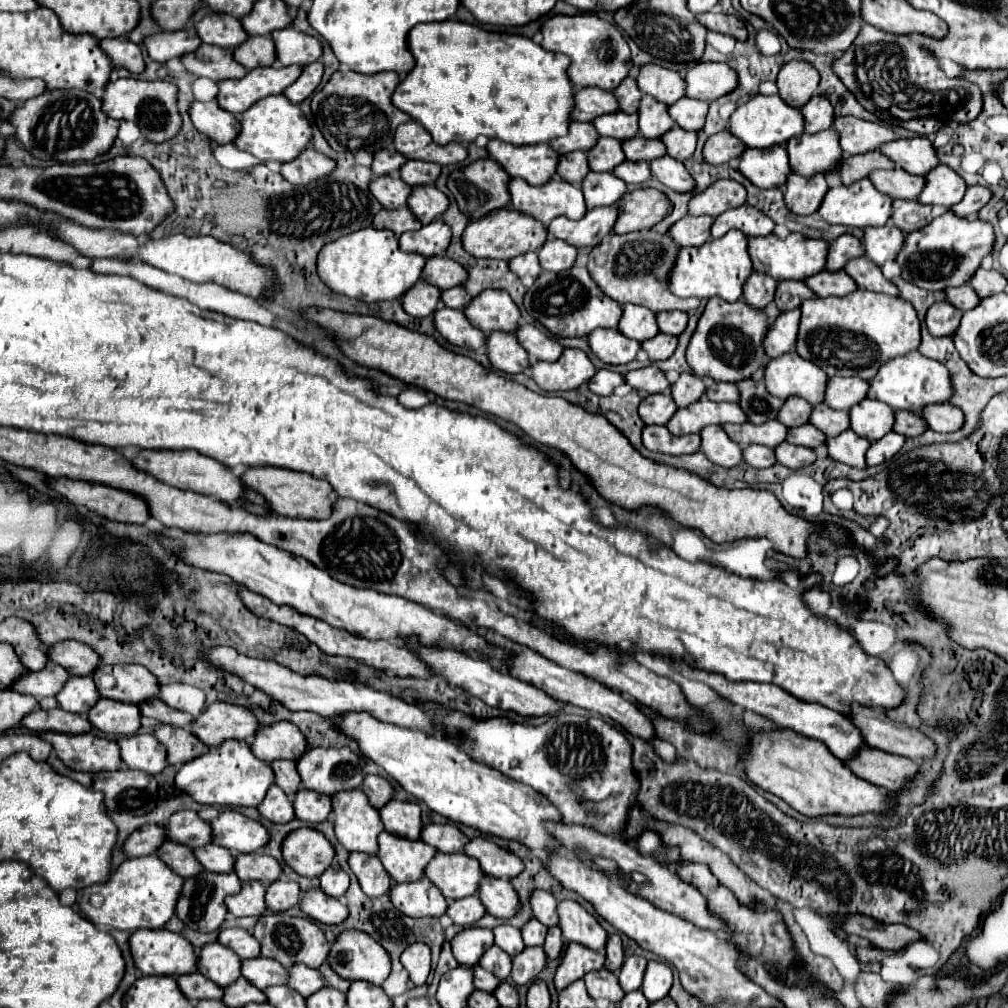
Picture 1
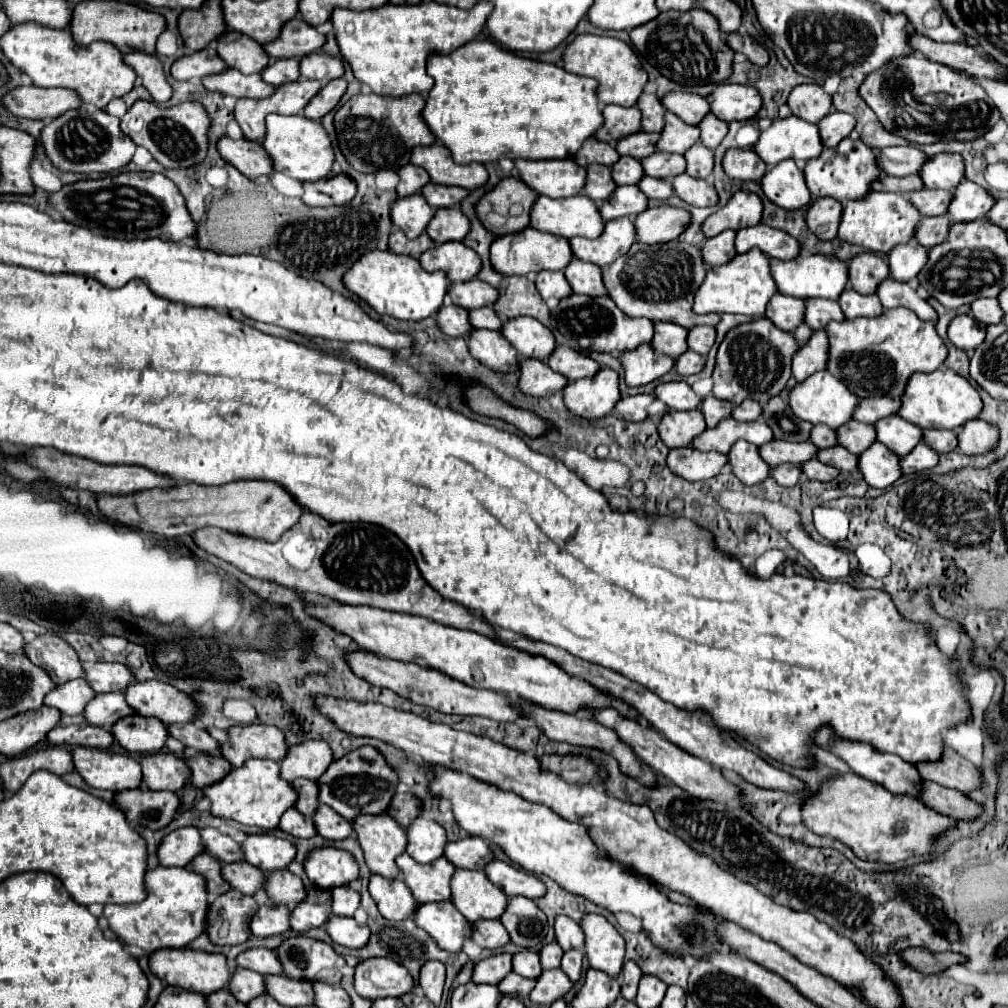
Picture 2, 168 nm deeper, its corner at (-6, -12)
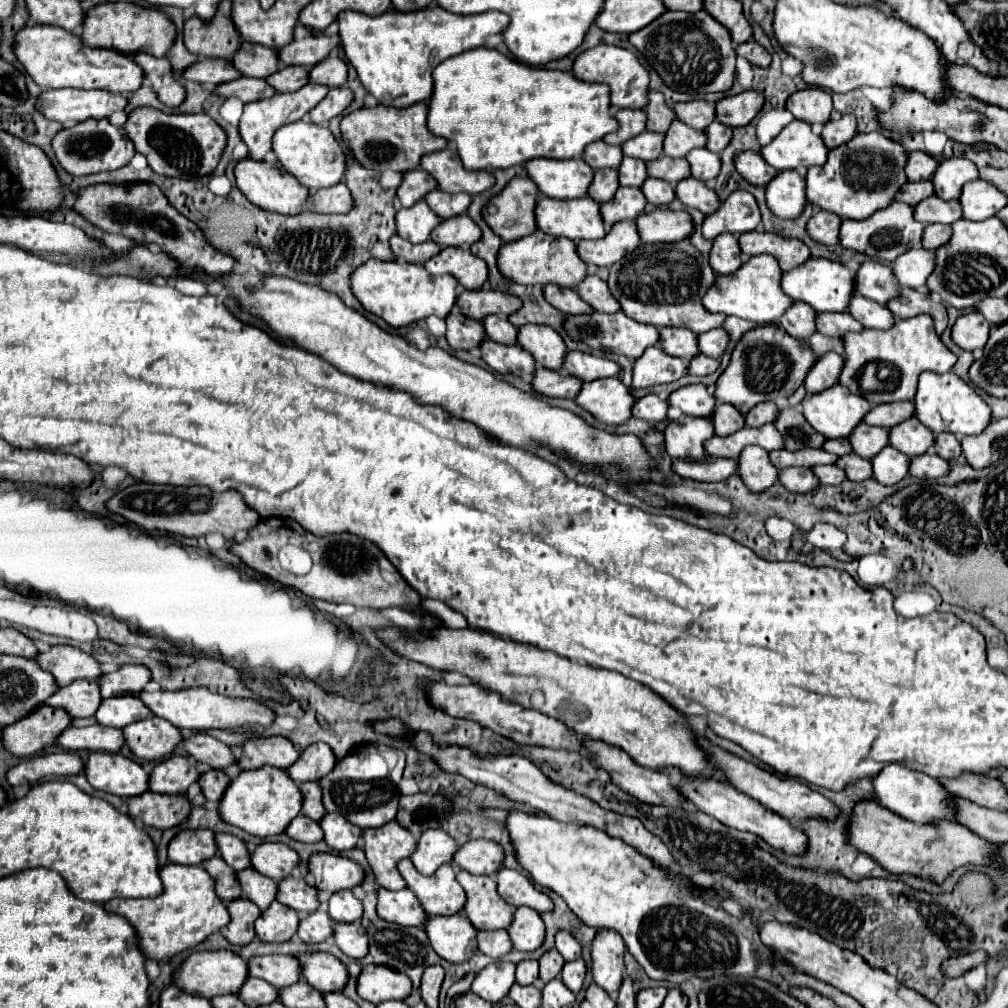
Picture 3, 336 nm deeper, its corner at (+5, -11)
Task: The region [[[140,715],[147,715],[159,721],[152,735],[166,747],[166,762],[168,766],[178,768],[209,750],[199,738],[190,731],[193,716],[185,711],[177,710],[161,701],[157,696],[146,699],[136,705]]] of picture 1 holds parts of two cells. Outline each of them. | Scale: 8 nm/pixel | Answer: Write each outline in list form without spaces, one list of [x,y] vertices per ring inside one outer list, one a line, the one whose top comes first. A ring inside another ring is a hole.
[[[157,696],[146,699],[136,706],[141,711],[140,715],[147,715],[147,717],[157,719],[159,723],[176,727],[190,728],[190,723],[194,719],[190,713],[170,707],[170,705],[161,701]]]
[[[159,723],[152,735],[166,747],[168,766],[174,766],[176,769],[194,756],[199,756],[202,752],[209,750],[207,745],[191,733],[190,728]]]

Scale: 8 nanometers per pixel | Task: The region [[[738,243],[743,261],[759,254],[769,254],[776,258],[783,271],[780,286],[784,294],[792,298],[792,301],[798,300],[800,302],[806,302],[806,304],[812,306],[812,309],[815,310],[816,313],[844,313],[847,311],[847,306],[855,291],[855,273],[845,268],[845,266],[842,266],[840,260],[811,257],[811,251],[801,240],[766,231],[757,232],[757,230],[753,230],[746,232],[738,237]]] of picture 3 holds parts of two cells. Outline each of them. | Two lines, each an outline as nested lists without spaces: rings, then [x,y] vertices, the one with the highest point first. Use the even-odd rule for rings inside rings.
[[[766,231],[746,232],[738,237],[738,243],[743,261],[759,254],[769,254],[776,258],[782,271],[795,269],[811,257],[811,251],[801,240]]]
[[[809,257],[803,265],[783,271],[780,286],[792,301],[806,302],[816,313],[844,313],[855,291],[855,273],[842,266],[840,260]]]

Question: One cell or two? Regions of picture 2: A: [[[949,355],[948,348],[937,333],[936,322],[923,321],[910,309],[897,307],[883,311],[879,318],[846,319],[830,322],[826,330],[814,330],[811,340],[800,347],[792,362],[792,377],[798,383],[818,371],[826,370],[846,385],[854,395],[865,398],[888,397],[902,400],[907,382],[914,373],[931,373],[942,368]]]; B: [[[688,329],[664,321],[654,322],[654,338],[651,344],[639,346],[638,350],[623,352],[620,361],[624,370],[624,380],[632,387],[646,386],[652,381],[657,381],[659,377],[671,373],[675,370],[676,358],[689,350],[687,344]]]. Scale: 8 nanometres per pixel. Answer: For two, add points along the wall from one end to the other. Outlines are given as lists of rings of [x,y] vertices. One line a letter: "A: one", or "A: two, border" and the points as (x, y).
A: two, border (826, 330), (829, 344), (826, 369)
B: two, border (649, 344), (658, 352), (675, 358)

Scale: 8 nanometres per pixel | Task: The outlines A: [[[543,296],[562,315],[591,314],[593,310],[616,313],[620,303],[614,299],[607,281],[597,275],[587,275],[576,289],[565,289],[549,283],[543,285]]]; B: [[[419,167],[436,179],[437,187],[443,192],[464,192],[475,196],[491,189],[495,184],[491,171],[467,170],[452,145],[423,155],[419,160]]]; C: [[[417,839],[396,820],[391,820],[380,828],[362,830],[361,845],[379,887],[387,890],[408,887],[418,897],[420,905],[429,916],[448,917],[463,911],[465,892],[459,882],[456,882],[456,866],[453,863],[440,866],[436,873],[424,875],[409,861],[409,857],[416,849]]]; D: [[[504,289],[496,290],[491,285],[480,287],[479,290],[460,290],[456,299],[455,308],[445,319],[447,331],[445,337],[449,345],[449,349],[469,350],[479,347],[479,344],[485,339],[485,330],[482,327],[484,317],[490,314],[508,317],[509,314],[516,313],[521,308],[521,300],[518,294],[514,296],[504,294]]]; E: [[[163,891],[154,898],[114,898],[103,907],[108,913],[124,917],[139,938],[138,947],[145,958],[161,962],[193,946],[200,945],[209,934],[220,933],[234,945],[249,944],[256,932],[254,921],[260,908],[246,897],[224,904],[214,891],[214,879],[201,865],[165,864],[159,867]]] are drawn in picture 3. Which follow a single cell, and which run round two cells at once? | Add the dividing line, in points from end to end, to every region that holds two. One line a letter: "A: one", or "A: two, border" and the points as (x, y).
A: two, border (575, 289), (579, 297), (593, 309)
B: one
C: two, border (408, 859), (403, 858), (396, 864), (397, 870), (406, 886)
D: two, border (455, 308), (468, 316), (481, 322)
E: two, border (225, 904), (228, 920), (219, 932)

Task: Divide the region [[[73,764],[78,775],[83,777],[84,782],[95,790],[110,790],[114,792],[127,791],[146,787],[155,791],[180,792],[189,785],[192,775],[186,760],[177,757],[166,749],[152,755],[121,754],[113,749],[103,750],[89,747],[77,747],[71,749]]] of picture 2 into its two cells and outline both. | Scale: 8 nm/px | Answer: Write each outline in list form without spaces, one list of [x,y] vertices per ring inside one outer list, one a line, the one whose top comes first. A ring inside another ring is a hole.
[[[77,747],[71,752],[78,775],[95,790],[125,792],[144,787],[142,767],[135,755],[89,747]]]
[[[166,749],[152,755],[139,755],[143,785],[155,791],[180,792],[189,785],[192,775],[186,760]]]

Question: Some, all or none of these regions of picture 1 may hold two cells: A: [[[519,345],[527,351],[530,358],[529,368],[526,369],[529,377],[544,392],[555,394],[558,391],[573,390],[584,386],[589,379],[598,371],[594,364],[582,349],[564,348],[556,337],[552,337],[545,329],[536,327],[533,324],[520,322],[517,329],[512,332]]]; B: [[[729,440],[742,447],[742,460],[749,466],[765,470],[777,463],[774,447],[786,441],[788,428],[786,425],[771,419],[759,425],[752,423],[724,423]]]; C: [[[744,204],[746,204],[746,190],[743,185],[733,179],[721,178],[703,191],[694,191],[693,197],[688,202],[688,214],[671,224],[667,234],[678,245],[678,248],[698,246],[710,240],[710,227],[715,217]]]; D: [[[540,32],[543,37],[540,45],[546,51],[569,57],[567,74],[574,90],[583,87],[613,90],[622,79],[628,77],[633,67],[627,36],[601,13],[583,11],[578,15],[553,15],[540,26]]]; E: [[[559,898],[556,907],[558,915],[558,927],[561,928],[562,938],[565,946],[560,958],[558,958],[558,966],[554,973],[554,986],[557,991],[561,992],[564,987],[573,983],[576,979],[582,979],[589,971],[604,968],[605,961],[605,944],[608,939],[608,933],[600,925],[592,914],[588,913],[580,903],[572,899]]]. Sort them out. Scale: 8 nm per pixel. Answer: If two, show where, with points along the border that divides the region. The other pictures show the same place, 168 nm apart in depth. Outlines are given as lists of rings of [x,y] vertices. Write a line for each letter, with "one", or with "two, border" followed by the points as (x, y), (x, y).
A: two, border (564, 348), (556, 359), (551, 361), (532, 360), (530, 362)
B: two, border (742, 448), (750, 443), (762, 444), (773, 448)
C: two, border (688, 214), (709, 214), (714, 217)
D: one
E: two, border (565, 943), (571, 941), (579, 942), (591, 949), (603, 950)

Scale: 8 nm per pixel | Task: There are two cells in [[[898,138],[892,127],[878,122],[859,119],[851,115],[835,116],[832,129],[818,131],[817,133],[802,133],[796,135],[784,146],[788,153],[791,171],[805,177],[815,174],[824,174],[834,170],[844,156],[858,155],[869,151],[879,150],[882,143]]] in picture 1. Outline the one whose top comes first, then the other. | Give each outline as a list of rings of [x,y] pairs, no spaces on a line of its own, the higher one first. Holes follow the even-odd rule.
[[[851,115],[835,116],[832,128],[838,134],[838,143],[844,156],[879,150],[882,143],[898,138],[892,127]]]
[[[834,129],[796,135],[784,144],[791,171],[805,177],[834,170],[844,159]]]

